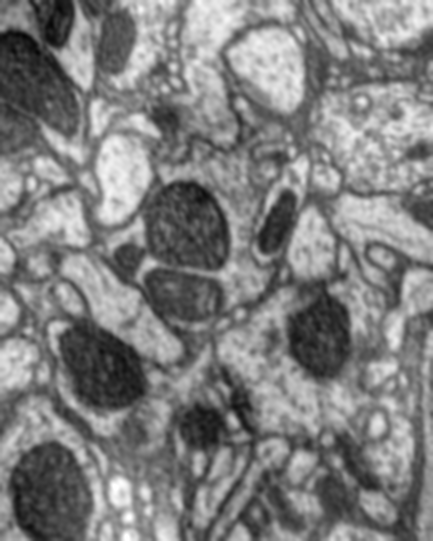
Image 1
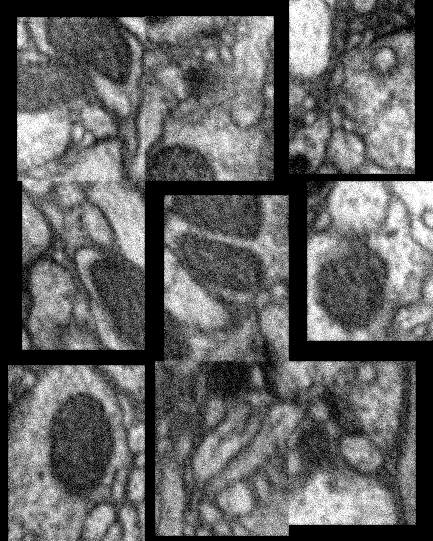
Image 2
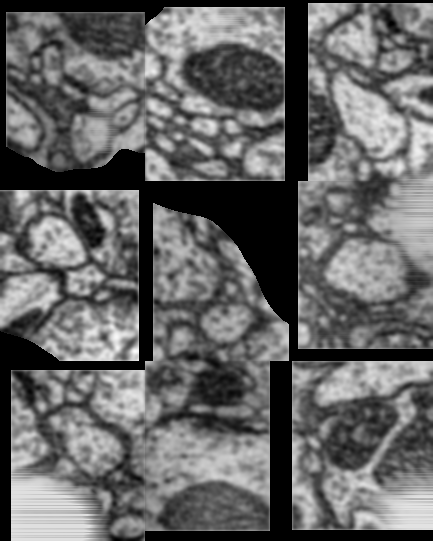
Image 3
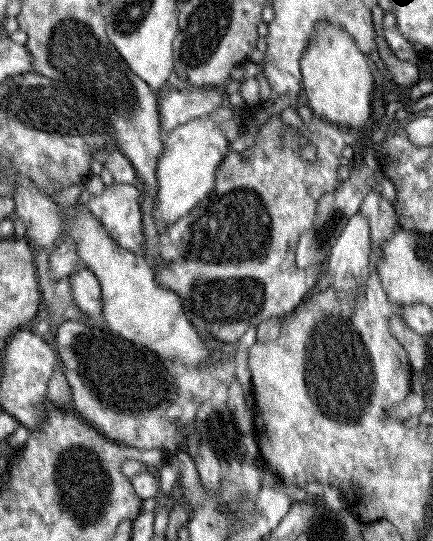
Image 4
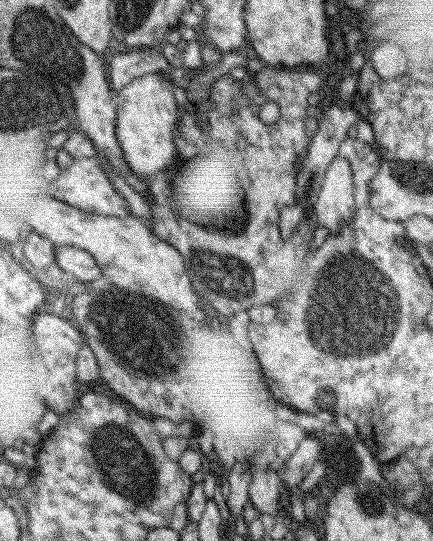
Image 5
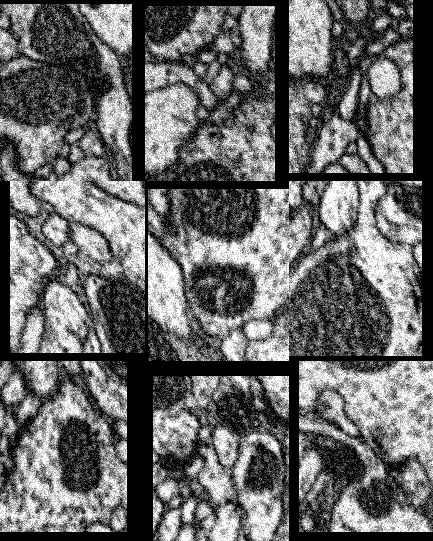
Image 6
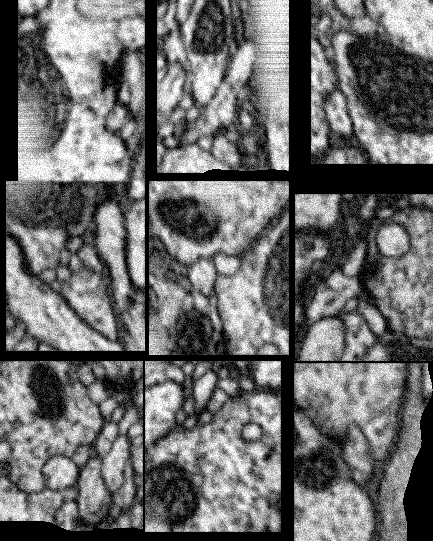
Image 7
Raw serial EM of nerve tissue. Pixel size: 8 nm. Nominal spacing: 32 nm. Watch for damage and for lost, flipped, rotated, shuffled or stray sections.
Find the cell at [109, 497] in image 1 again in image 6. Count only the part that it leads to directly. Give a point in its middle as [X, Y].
[168, 489]

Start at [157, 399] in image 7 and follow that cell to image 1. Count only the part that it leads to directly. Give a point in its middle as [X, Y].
[123, 168]

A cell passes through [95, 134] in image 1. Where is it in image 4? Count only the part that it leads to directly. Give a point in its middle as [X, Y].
[177, 110]

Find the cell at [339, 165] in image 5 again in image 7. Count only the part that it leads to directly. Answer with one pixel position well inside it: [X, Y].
[322, 347]

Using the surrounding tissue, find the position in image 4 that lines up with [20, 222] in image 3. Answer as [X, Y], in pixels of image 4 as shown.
[339, 312]

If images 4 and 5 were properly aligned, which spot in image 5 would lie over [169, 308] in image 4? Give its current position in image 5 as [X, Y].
[171, 263]

